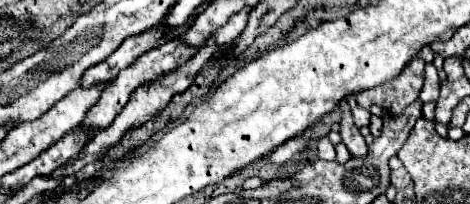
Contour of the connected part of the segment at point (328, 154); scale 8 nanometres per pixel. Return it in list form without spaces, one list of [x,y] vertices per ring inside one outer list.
[[[320,138],[318,140],[318,158],[326,161],[335,161],[335,148],[328,142],[328,138]]]

